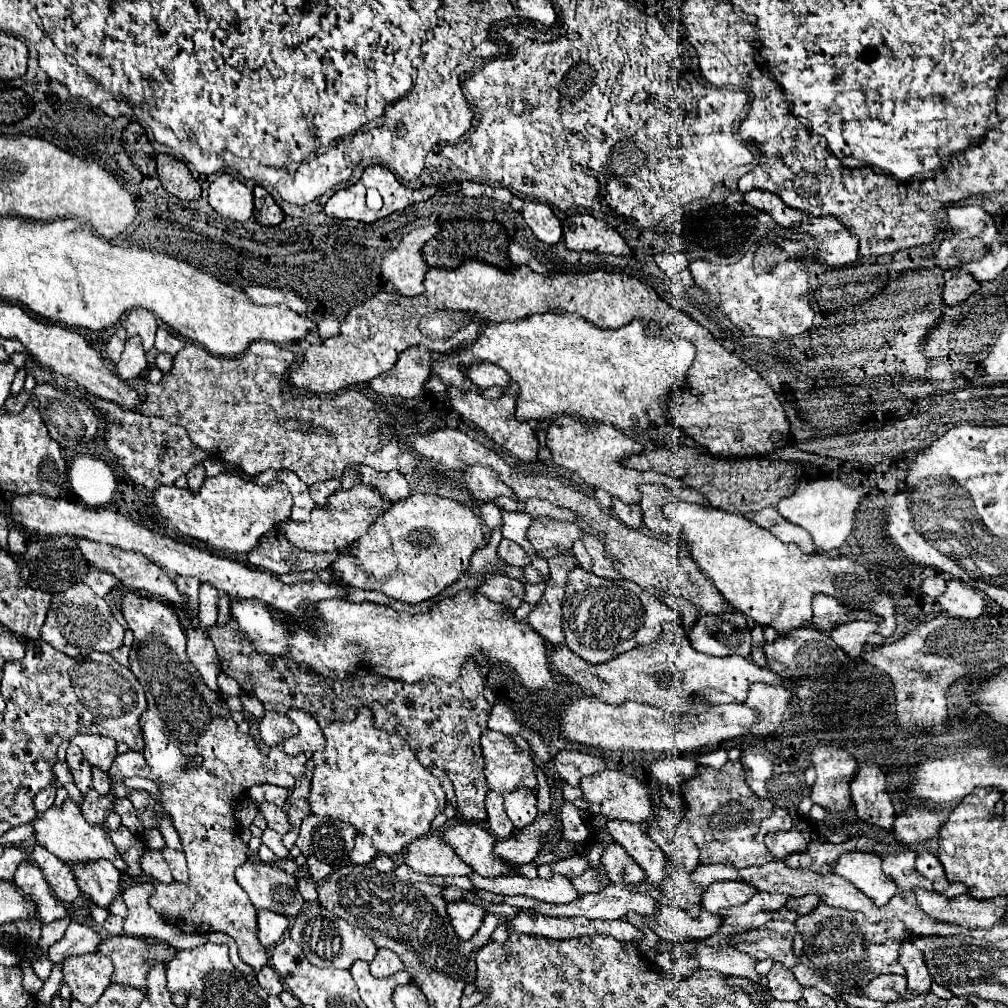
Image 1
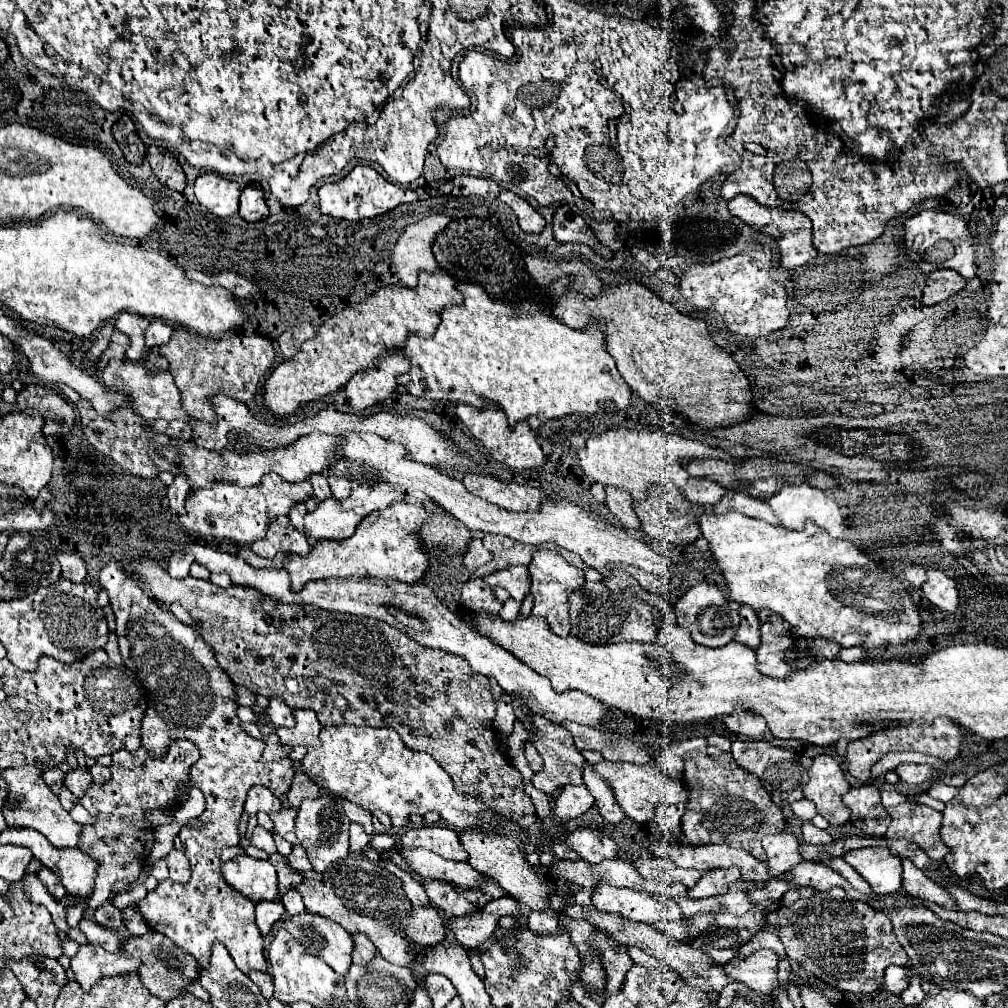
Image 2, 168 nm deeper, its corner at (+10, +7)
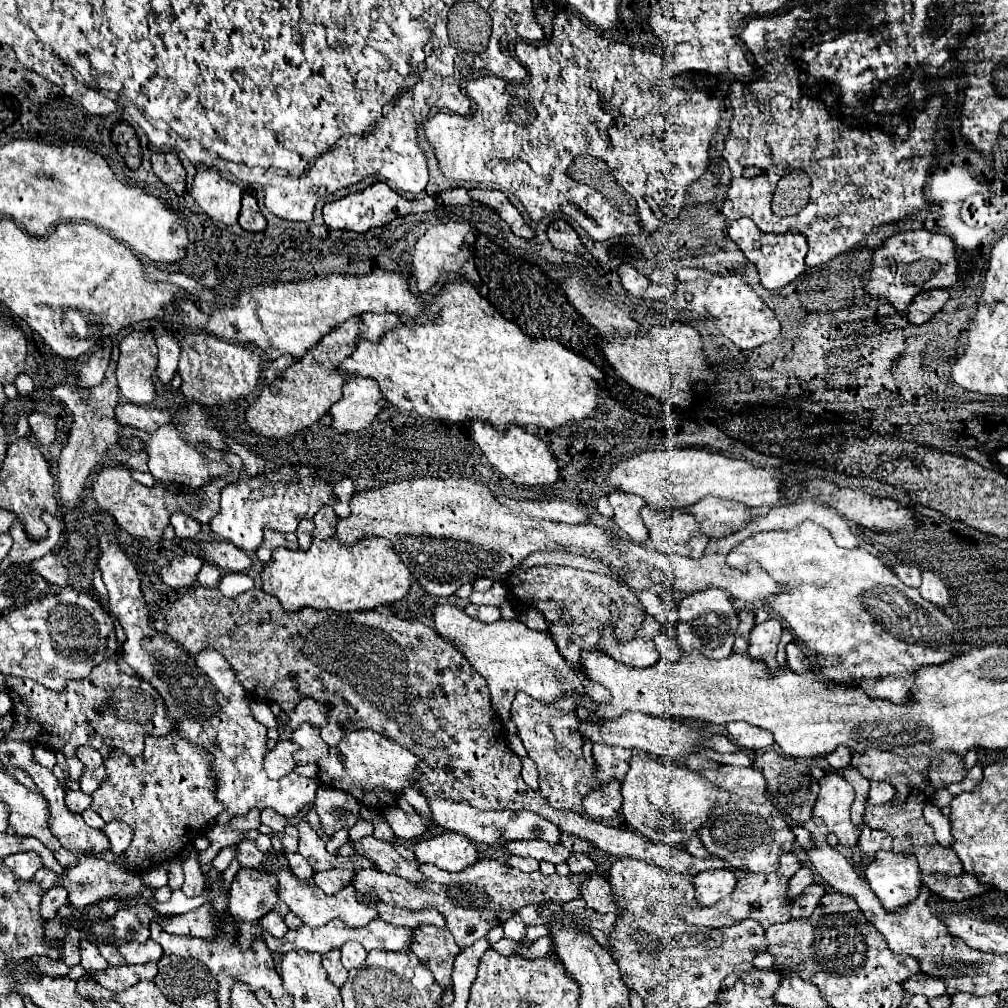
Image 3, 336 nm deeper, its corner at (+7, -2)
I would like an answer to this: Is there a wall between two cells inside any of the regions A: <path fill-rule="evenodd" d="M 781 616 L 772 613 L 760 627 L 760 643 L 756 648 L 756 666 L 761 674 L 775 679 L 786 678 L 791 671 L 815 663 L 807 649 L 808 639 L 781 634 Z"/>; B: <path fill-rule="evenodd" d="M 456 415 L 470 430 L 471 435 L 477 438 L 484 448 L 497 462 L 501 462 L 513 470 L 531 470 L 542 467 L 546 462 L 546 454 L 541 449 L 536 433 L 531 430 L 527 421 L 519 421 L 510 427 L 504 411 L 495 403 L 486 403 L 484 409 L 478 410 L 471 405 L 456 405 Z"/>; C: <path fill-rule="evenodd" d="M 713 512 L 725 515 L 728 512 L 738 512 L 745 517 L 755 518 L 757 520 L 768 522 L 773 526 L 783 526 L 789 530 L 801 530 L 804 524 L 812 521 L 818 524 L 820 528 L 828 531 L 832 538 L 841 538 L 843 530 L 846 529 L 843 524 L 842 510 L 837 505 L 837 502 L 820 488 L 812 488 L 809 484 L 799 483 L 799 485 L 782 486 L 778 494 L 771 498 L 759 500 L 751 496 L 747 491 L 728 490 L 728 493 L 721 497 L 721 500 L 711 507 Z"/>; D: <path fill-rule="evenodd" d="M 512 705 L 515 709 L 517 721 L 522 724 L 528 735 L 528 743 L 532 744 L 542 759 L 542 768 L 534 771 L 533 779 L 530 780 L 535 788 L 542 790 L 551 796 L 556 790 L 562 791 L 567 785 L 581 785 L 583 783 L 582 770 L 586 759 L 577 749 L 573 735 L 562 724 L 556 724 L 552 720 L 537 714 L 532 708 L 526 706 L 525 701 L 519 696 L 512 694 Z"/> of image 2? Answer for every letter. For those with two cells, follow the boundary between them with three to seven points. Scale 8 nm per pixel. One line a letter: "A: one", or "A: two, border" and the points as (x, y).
A: one
B: one
C: two, border (766, 501), (772, 514), (780, 524)
D: one

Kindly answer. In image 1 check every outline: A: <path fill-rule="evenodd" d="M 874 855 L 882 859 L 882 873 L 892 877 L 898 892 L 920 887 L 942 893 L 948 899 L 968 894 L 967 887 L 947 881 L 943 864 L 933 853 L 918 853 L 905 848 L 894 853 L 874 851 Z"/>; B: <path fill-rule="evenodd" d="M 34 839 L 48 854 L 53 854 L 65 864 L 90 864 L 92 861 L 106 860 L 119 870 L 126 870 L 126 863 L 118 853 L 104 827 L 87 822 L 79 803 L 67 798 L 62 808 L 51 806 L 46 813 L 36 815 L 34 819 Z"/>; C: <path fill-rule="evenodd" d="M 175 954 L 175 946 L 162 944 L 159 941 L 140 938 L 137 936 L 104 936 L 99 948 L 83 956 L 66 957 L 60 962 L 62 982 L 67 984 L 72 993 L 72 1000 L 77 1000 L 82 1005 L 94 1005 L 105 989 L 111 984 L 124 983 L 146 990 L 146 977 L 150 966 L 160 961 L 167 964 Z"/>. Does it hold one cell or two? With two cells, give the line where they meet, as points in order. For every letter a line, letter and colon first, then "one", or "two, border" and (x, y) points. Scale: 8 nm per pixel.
A: two, border (919, 853), (915, 857), (914, 867), (930, 882), (933, 889)
B: one
C: two, border (94, 952), (105, 956), (111, 962), (109, 978), (112, 983)

